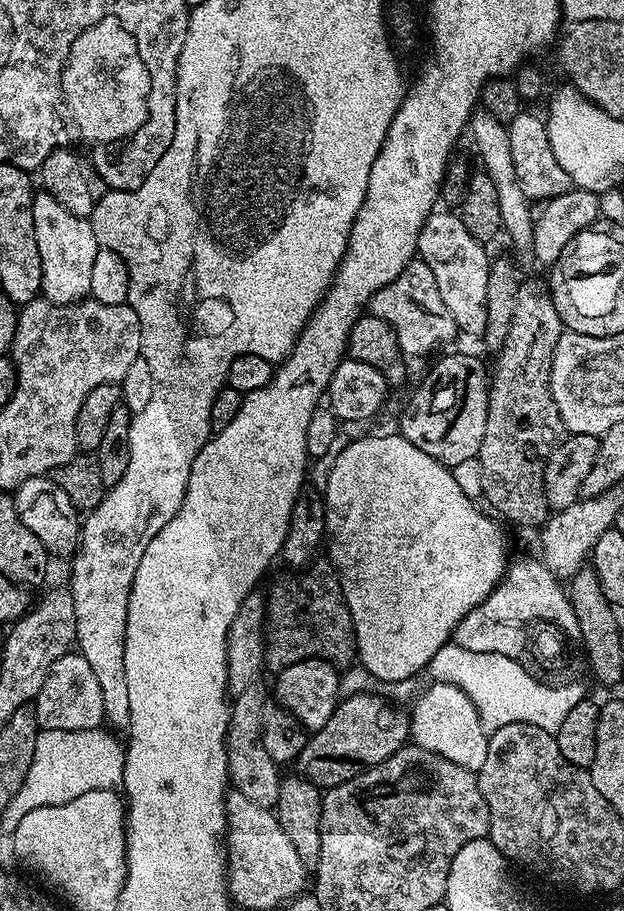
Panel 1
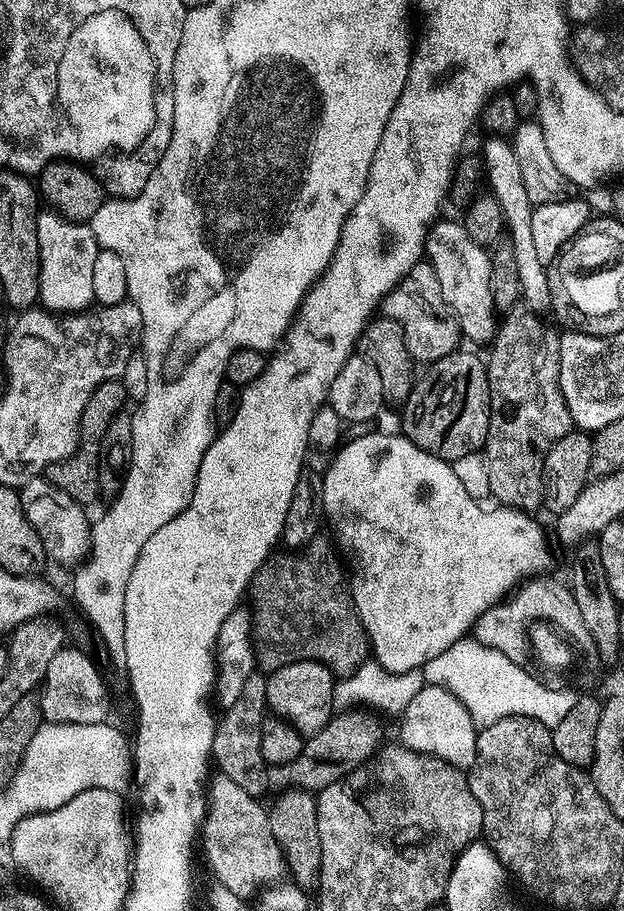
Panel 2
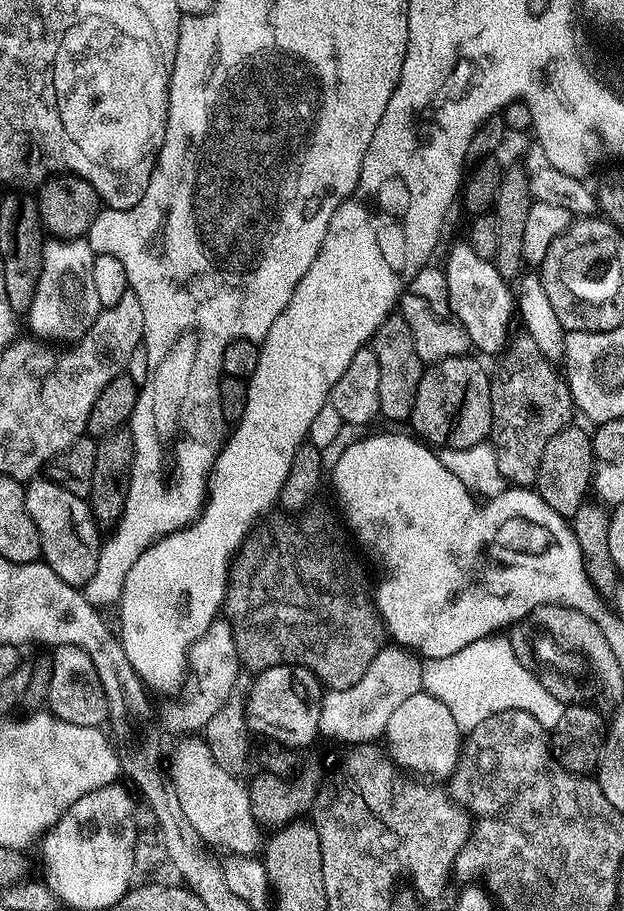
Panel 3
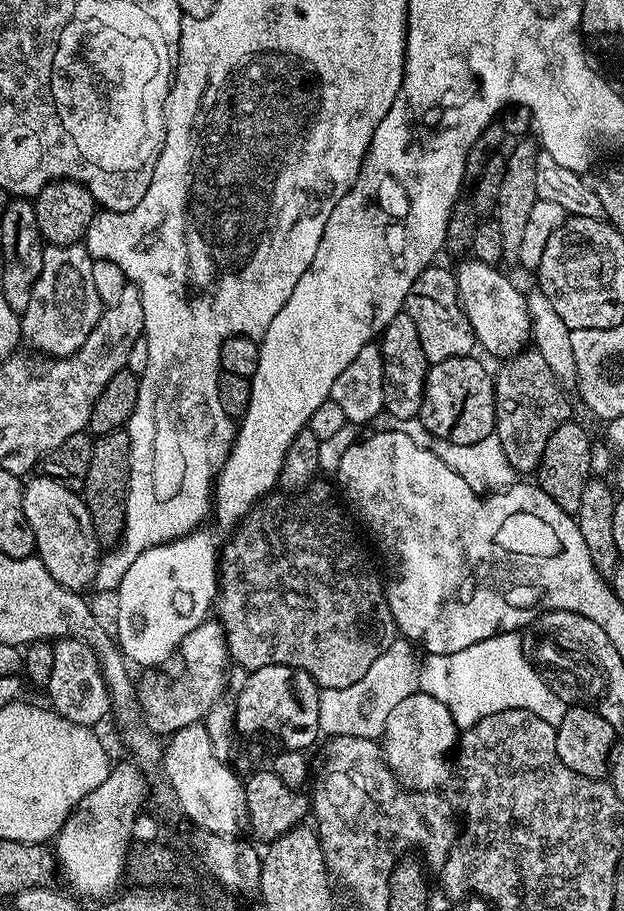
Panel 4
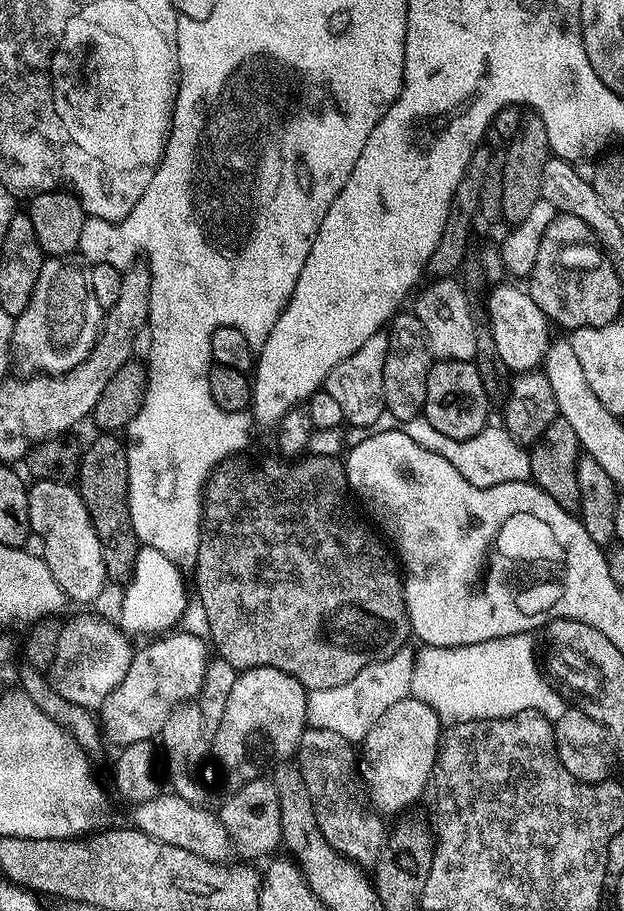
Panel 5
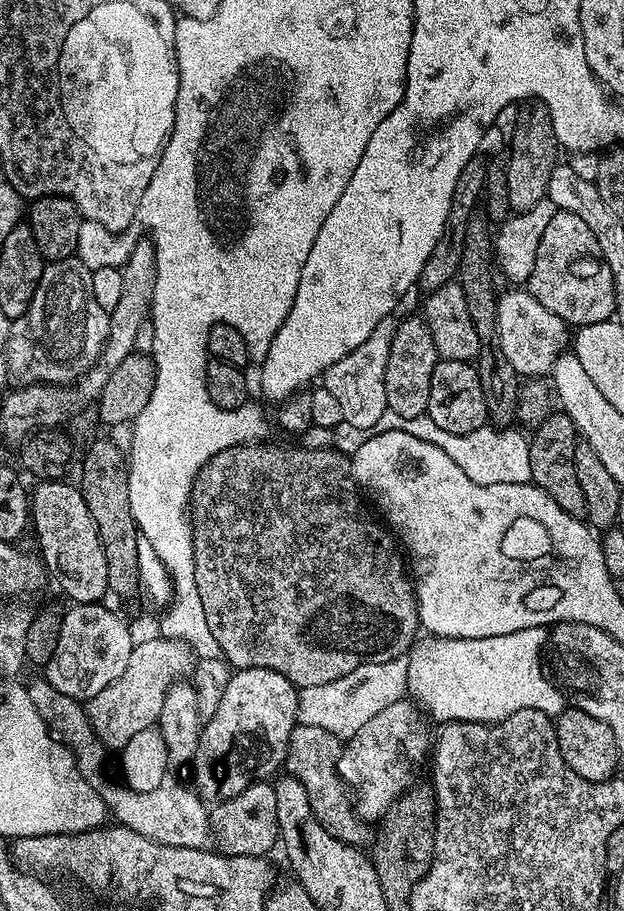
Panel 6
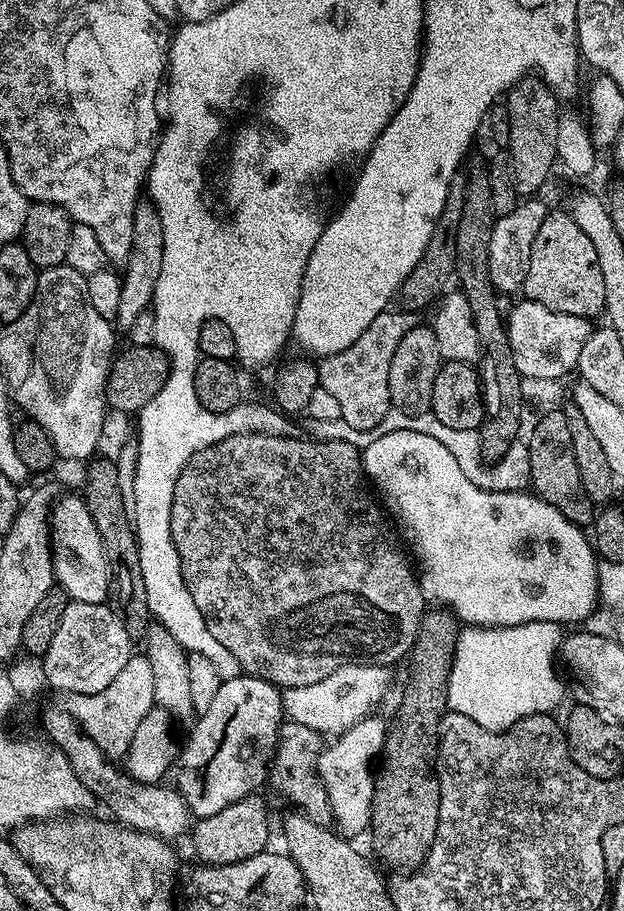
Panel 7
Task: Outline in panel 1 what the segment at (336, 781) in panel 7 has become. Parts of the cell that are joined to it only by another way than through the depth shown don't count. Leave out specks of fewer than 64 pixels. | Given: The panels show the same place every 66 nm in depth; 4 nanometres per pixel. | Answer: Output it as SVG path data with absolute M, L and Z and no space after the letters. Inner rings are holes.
M429 683L429 688L415 697L410 708L410 740L415 747L430 750L442 758L450 758L450 762L458 762L458 766L468 768L472 773L479 773L482 762L486 760L488 736L485 733L478 710L474 702L458 686L453 684Z

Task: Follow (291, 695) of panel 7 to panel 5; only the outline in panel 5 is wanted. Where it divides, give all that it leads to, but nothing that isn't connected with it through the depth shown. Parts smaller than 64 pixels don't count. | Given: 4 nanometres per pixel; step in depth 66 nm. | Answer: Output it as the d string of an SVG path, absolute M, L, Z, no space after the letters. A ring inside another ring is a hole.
M405 644L386 659L377 660L370 666L364 667L350 682L328 690L309 693L309 725L316 729L332 730L353 744L362 742L386 710L390 710L395 702L407 699L411 695L410 683L413 677L415 653L411 645Z

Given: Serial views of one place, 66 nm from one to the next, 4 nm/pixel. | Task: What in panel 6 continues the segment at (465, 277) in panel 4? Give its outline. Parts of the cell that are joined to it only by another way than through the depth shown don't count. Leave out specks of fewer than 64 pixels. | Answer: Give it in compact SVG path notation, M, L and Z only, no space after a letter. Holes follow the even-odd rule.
M512 290L499 297L496 302L496 325L498 326L498 342L502 346L502 354L506 354L506 362L514 366L517 376L521 378L544 378L552 371L556 360L566 352L570 344L570 328L558 314L550 314L538 298L534 298L527 290Z

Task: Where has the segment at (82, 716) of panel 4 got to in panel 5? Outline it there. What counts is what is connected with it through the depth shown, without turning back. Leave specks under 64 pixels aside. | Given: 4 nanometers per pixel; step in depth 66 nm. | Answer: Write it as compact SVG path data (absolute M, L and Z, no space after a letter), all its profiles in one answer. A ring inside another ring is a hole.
M76 616L61 627L50 679L54 690L67 702L86 709L99 709L107 696L126 678L134 644L113 621L112 624L100 616Z

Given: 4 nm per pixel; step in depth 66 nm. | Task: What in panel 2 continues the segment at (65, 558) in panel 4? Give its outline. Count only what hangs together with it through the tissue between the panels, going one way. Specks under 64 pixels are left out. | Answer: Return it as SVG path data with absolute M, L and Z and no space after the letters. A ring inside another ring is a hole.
M40 476L28 480L19 493L26 516L30 519L31 525L38 530L49 561L70 568L83 563L91 548L92 525L85 514L85 507Z

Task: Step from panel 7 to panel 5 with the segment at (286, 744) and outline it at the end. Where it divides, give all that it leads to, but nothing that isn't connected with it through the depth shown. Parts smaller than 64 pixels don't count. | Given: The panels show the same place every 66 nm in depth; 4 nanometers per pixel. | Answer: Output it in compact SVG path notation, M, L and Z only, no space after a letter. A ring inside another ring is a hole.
M309 727L300 739L298 763L312 795L312 809L321 834L336 852L359 866L375 865L386 847L385 817L368 808L356 777L358 752L354 744L332 730Z

